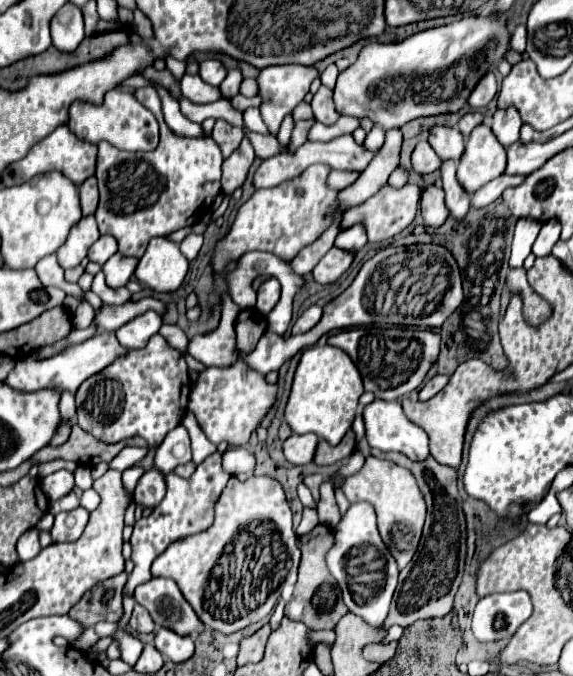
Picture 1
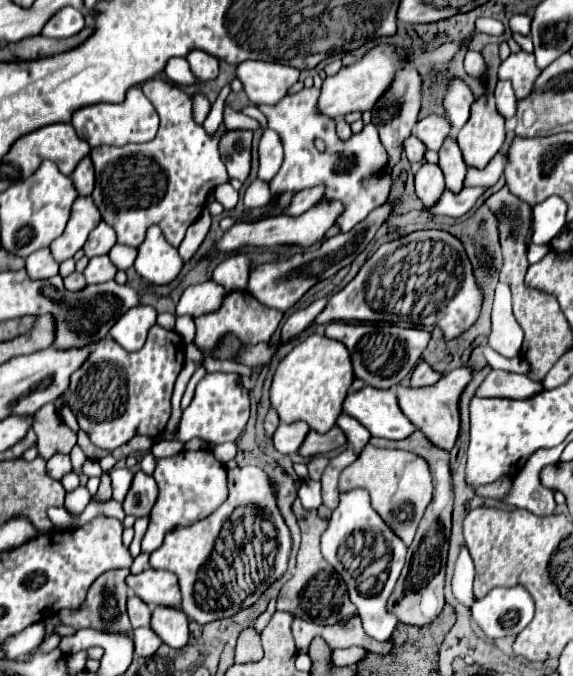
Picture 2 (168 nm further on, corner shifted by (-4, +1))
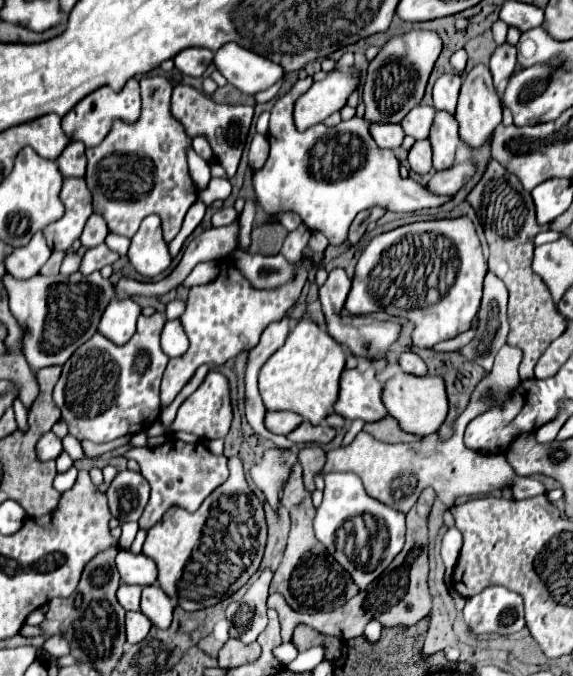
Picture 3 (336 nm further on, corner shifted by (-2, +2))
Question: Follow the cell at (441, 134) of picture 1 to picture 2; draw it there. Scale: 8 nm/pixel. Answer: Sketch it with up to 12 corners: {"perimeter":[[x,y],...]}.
{"perimeter":[[426,116],[416,122],[412,134],[438,150],[450,134],[444,116]]}

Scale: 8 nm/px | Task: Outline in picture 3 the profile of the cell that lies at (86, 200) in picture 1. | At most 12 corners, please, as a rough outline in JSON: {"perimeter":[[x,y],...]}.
{"perimeter":[[72,141],[58,157],[64,177],[84,177],[86,147]]}

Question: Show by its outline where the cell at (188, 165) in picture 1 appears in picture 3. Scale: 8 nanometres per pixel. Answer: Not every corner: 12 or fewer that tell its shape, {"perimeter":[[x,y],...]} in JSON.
{"perimeter":[[142,77],[140,121],[86,149],[94,211],[132,239],[144,217],[178,235],[198,199],[170,113]]}

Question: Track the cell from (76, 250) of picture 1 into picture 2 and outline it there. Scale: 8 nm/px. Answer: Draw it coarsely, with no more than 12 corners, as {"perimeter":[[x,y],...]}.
{"perimeter":[[90,196],[74,200],[66,230],[50,244],[64,262],[84,246],[100,212]]}

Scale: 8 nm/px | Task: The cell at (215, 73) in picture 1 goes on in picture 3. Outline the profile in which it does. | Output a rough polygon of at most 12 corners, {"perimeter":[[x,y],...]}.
{"perimeter":[[200,47],[184,49],[174,57],[180,73],[202,77],[214,53]]}

